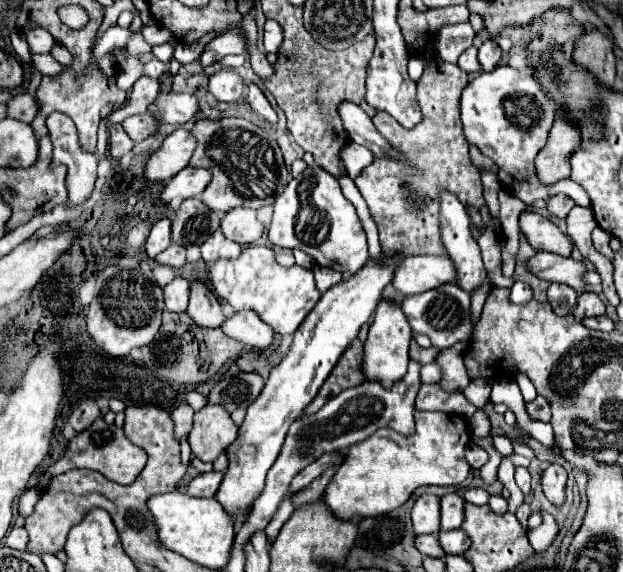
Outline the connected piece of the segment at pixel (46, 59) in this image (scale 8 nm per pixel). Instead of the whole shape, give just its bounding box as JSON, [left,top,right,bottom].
[32,54,66,76]

